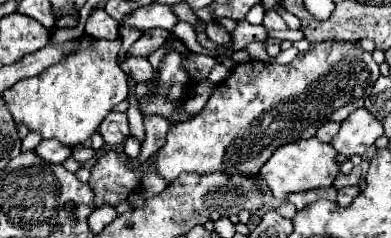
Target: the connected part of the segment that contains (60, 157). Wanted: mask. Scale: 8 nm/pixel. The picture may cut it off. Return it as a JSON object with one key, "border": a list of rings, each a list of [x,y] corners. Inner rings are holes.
{"border":[[[44,139],[34,151],[50,163],[64,163],[68,157],[72,157],[72,147],[62,145],[56,139]]]}

